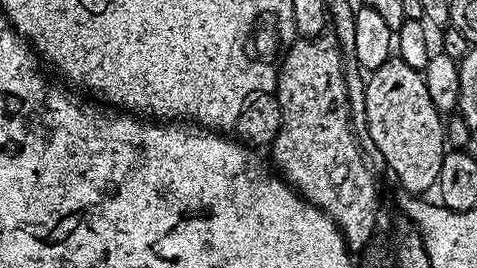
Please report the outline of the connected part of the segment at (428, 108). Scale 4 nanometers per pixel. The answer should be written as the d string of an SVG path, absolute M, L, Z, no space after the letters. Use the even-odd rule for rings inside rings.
M392 56L388 62L367 75L366 88L366 124L370 128L370 136L384 157L384 165L396 174L397 183L412 195L426 194L439 183L442 172L442 160L446 153L445 119L442 111L434 108L434 100L430 100L430 91L426 88L423 73L404 63L399 56Z

